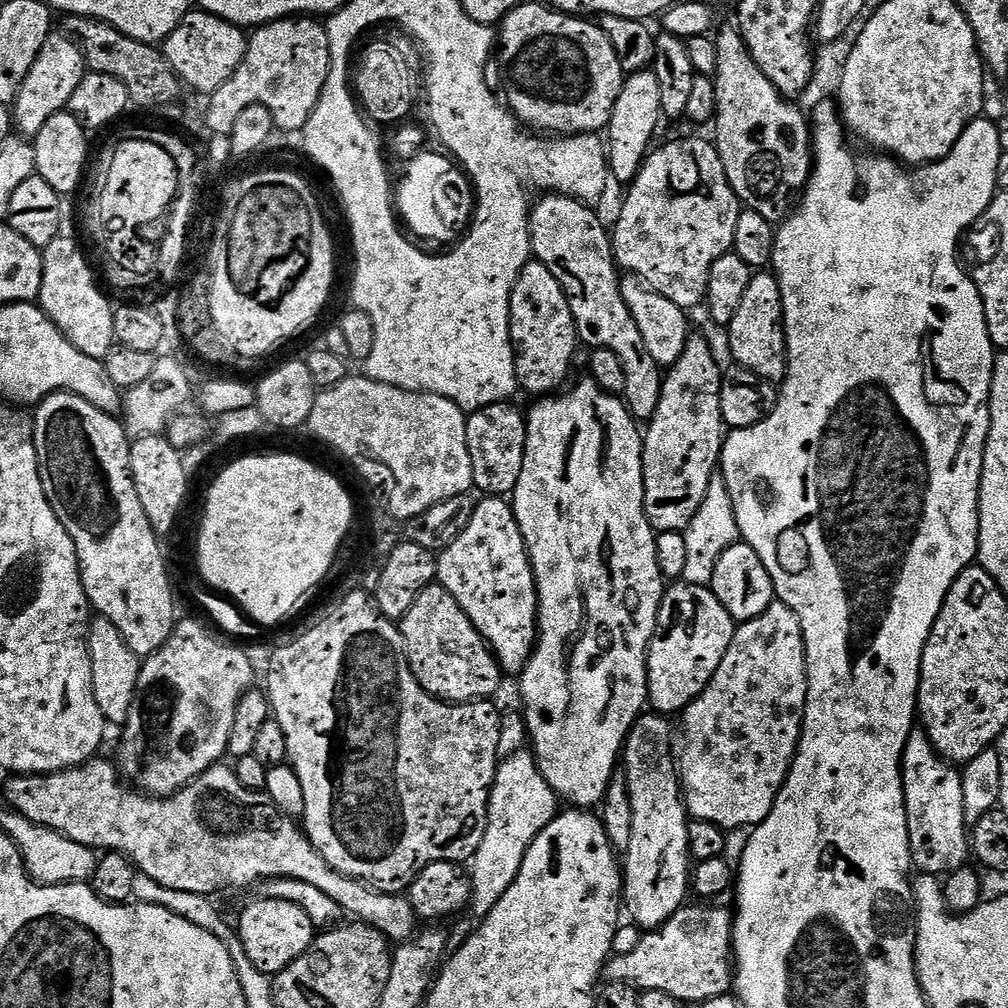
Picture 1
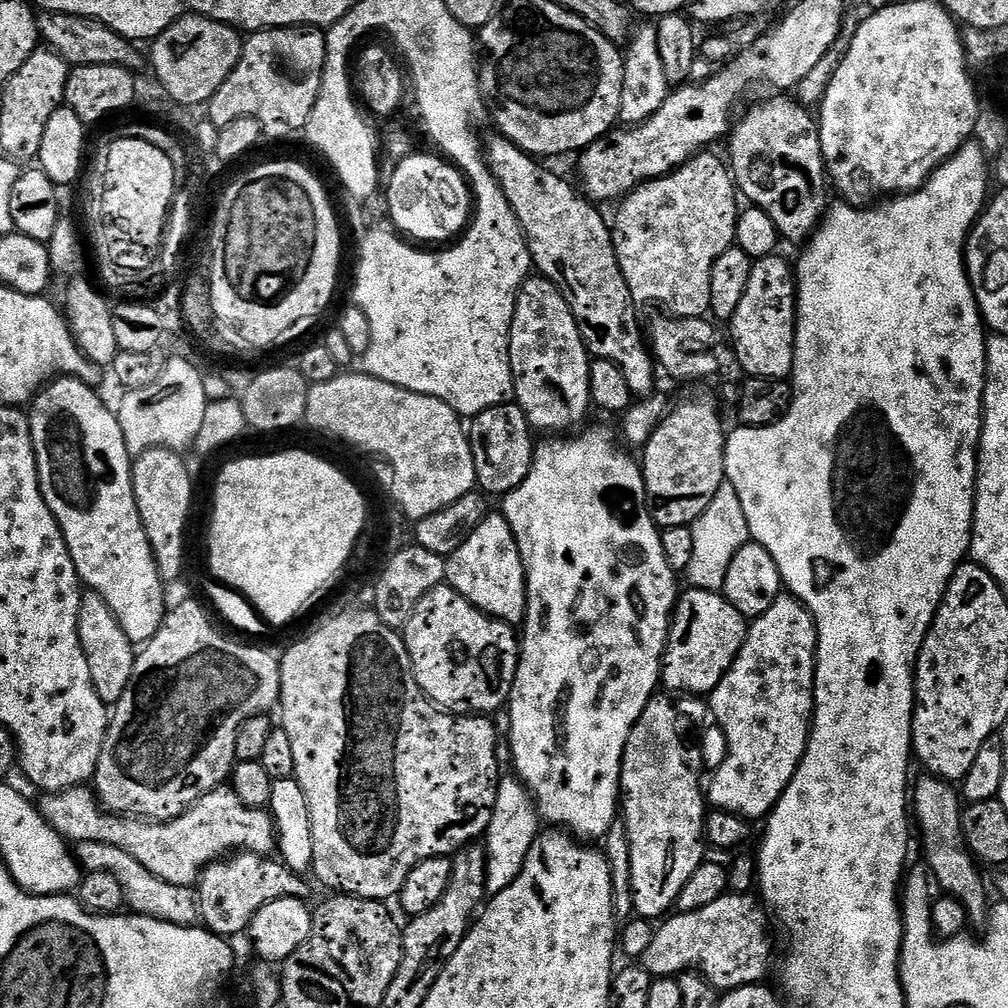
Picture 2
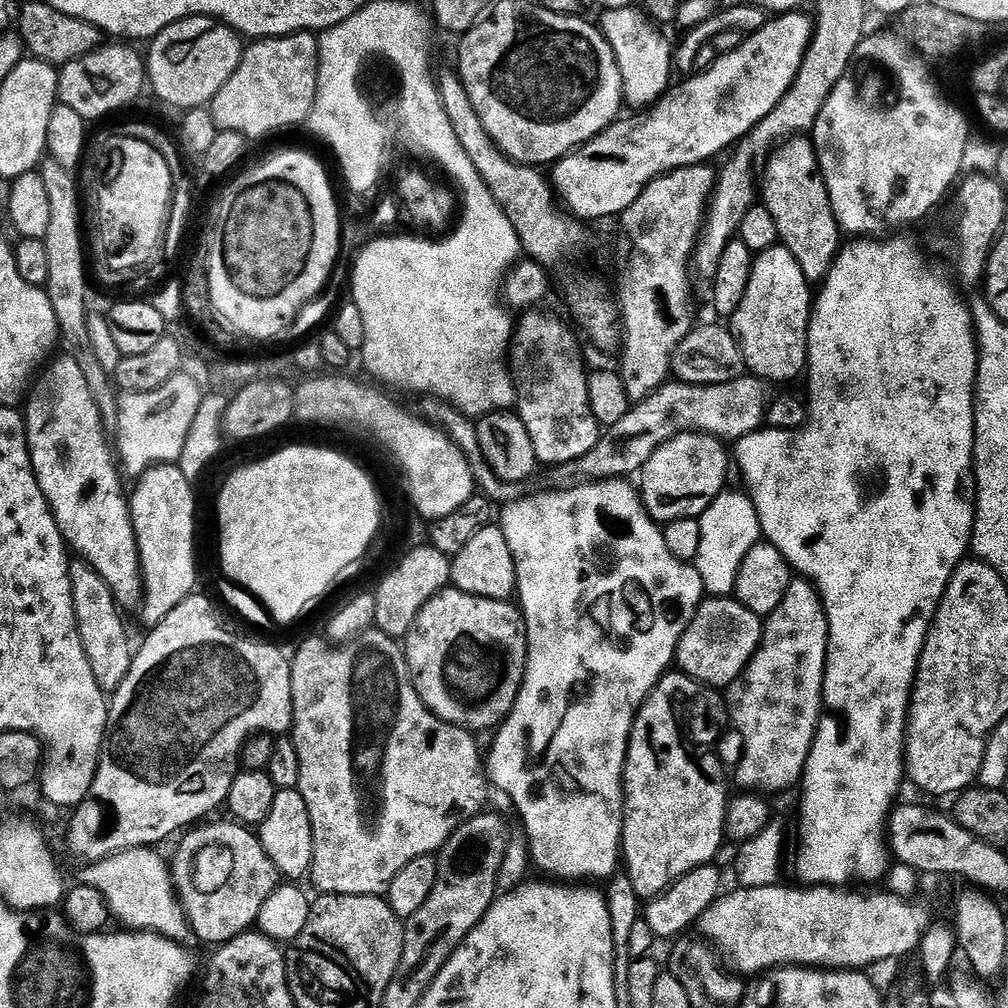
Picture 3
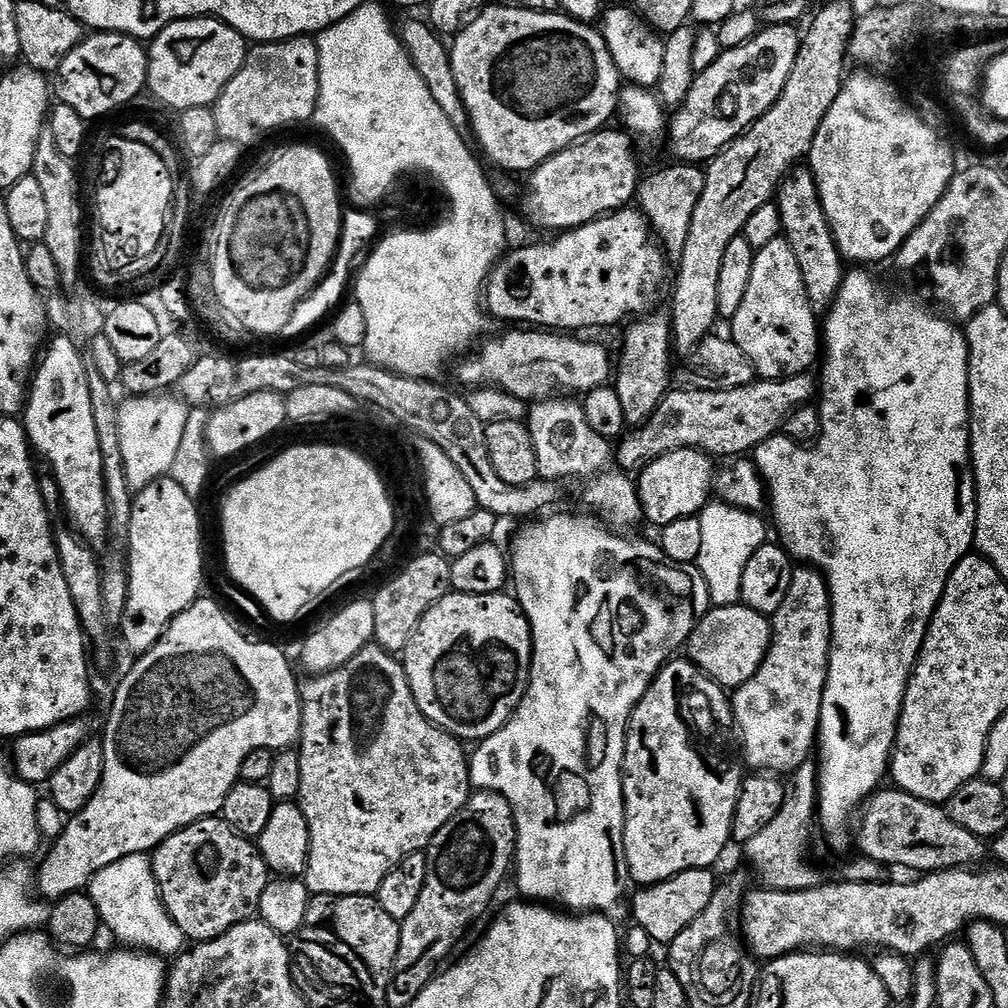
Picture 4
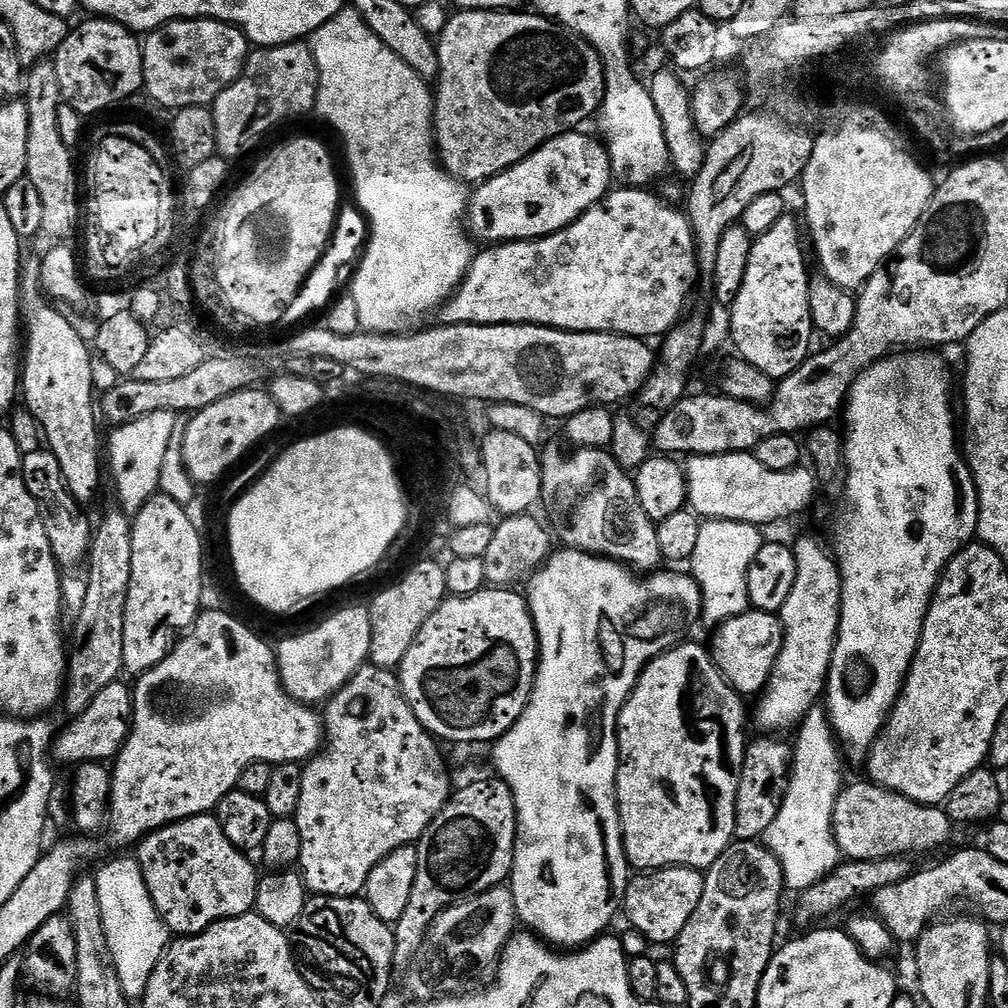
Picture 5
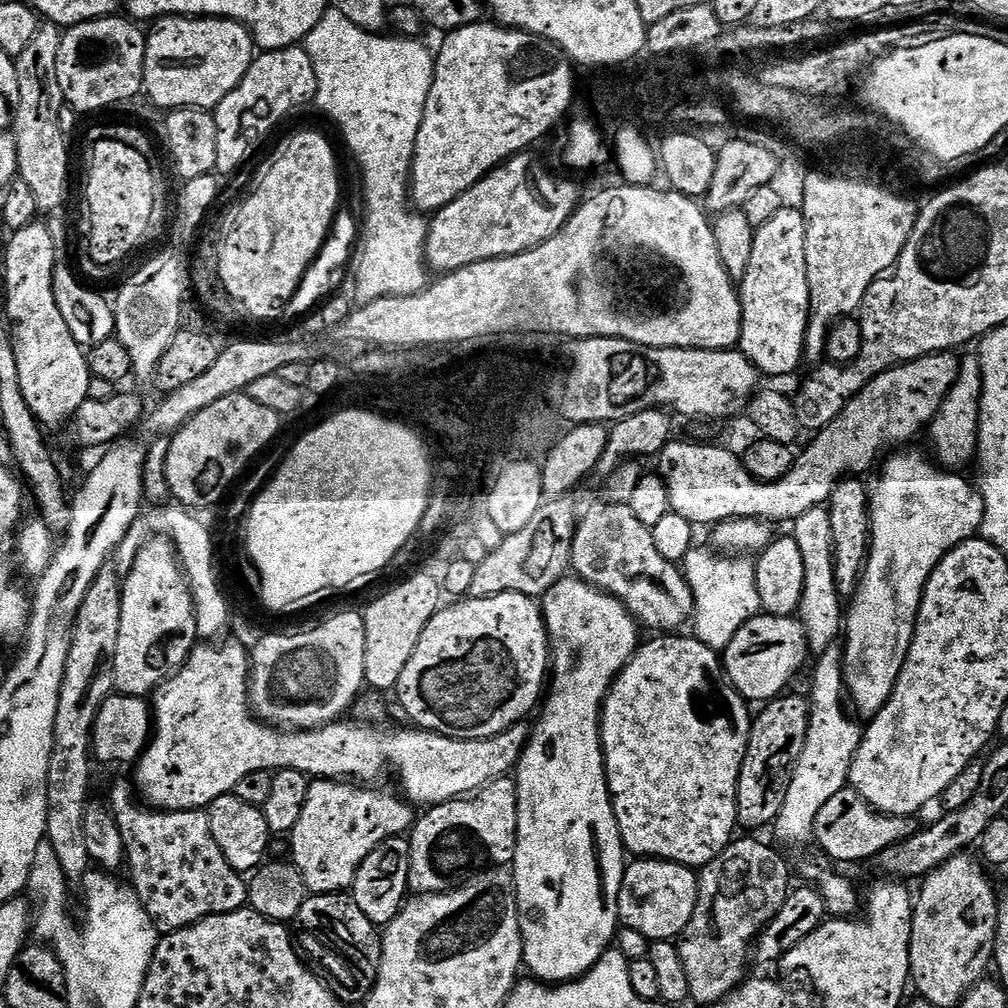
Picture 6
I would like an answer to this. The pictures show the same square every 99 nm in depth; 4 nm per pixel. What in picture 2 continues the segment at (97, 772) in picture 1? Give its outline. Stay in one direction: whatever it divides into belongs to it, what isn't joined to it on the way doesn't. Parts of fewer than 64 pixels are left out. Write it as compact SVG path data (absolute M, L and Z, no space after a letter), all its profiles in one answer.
M81 786L65 792L50 792L39 797L38 807L46 822L69 842L102 842L126 850L130 858L138 858L150 874L158 874L162 882L192 888L201 872L217 860L237 852L253 852L272 856L277 851L276 825L272 813L263 808L246 806L230 786L210 790L193 808L178 818L149 822L143 818L122 816L107 811L91 787Z

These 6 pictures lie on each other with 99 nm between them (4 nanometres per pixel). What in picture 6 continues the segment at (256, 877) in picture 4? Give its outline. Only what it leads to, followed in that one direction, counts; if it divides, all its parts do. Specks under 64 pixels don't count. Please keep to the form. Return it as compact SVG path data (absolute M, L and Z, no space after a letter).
M124 784L114 785L110 807L122 830L126 862L130 868L132 866L131 883L136 889L136 896L143 902L144 909L156 923L157 929L165 933L177 932L179 928L189 928L208 916L237 912L245 907L248 904L248 885L245 877L235 872L230 862L226 862L218 842L214 842L207 811L166 812L149 810L147 807L139 808L138 805L132 804L133 789L129 788Z

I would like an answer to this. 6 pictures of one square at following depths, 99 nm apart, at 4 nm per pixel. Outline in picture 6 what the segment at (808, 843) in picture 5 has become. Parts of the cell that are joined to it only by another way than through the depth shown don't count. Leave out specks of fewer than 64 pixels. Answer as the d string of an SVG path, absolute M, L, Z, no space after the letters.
M840 646L827 648L819 655L820 660L816 664L816 670L812 676L812 696L810 695L810 711L808 714L808 733L806 734L806 746L796 763L796 769L790 782L790 790L786 790L786 802L782 802L782 810L777 814L774 821L774 829L788 844L804 844L813 839L816 830L816 819L818 810L834 798L848 784L848 771L852 765L854 754L860 745L862 735L861 725L856 725L848 717L844 709L846 704L846 685L844 682L844 649Z

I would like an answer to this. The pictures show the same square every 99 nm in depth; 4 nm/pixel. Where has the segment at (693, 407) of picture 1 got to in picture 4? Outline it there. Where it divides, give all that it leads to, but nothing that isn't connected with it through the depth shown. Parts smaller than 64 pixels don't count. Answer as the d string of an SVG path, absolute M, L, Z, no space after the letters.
M679 448L662 454L639 473L638 491L640 510L645 521L653 520L656 526L674 522L700 513L710 502L714 492L713 457L697 448Z

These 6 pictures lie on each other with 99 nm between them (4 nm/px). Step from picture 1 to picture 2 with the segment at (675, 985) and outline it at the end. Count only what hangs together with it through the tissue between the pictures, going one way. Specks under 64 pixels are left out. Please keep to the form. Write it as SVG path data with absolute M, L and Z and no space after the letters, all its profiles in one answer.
M743 892L722 895L702 910L677 911L655 929L653 941L642 957L642 967L654 978L676 978L695 970L717 990L759 984L772 964L769 917L766 912L764 917L763 911L755 895Z

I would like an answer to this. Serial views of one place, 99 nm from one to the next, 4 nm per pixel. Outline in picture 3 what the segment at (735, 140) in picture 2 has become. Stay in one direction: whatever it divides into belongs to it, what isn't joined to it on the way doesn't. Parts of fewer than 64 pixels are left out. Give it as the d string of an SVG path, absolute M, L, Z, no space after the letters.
M796 134L785 139L777 148L780 149L776 153L773 151L763 161L762 175L758 180L759 199L764 207L768 208L770 214L773 215L774 222L777 223L779 243L788 248L790 254L794 254L798 266L802 266L802 274L806 274L806 278L810 282L823 282L828 276L828 271L832 269L832 264L836 260L836 253L842 247L842 239L840 240L842 229L836 220L834 210L830 206L830 194L826 190L824 176L820 173L815 143L803 135Z

